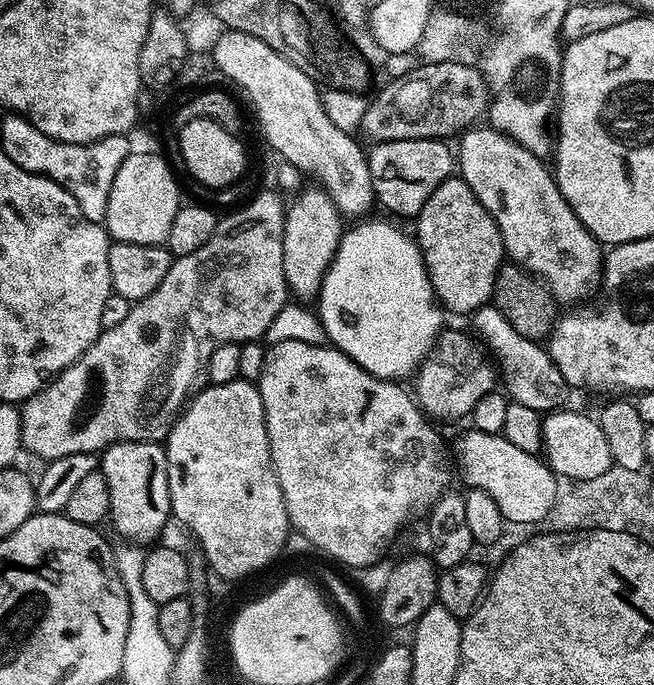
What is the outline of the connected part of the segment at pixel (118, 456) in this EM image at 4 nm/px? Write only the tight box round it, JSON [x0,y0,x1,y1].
[98,440,172,545]

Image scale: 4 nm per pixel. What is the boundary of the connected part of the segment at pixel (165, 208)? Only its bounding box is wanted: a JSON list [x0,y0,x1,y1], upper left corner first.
[103,150,182,245]

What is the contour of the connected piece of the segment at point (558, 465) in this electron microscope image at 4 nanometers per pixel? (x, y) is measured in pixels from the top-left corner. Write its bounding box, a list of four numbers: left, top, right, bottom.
[541,410,613,481]

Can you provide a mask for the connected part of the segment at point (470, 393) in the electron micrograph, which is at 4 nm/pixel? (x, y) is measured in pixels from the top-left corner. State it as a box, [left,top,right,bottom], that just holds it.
[414,331,498,421]

